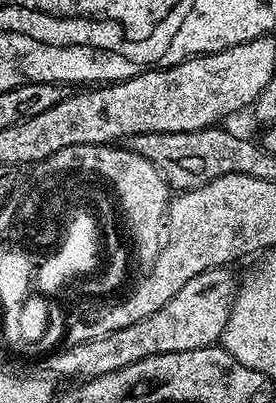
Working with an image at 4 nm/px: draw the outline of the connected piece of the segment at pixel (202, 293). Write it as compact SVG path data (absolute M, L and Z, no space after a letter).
M213 267L211 271L192 277L192 281L188 281L188 285L184 285L184 289L180 289L180 293L176 293L176 297L164 305L164 309L156 309L152 317L144 317L144 321L136 321L136 325L128 325L128 329L108 331L99 334L94 340L63 346L63 351L56 352L47 361L46 367L51 371L49 374L59 375L62 379L74 379L70 381L85 381L104 377L104 373L116 373L116 369L144 361L144 357L215 346L228 325L236 294L236 279L228 272Z

